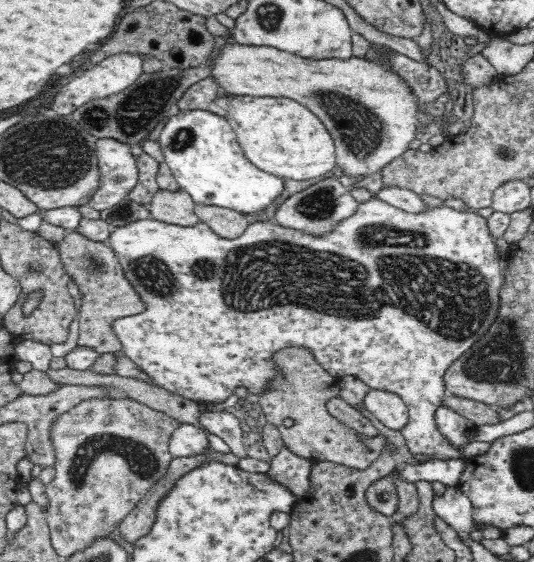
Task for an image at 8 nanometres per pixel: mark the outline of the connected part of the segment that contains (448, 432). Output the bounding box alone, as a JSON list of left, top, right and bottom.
[434,406,478,447]

